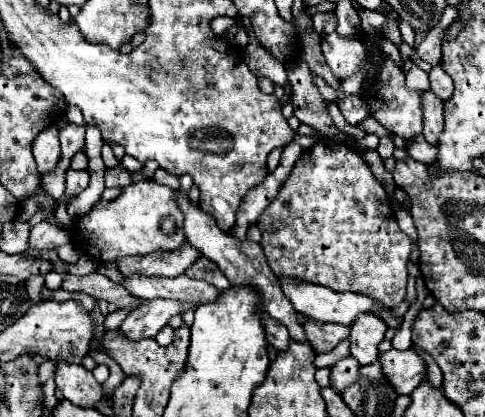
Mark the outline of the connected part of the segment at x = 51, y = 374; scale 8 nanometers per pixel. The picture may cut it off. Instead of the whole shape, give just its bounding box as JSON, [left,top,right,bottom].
[38,360,55,383]

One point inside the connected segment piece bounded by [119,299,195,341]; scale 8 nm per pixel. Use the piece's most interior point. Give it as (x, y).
(145, 321)

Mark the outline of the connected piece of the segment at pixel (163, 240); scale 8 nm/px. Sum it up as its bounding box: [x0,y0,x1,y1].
[75,179,185,261]

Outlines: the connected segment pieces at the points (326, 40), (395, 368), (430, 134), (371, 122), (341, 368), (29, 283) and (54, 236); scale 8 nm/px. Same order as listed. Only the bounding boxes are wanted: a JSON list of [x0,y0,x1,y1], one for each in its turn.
[[323,33,367,81],[379,349,427,395],[421,91,443,145],[361,115,391,137],[331,357,359,393],[25,275,45,304],[31,221,71,249]]

